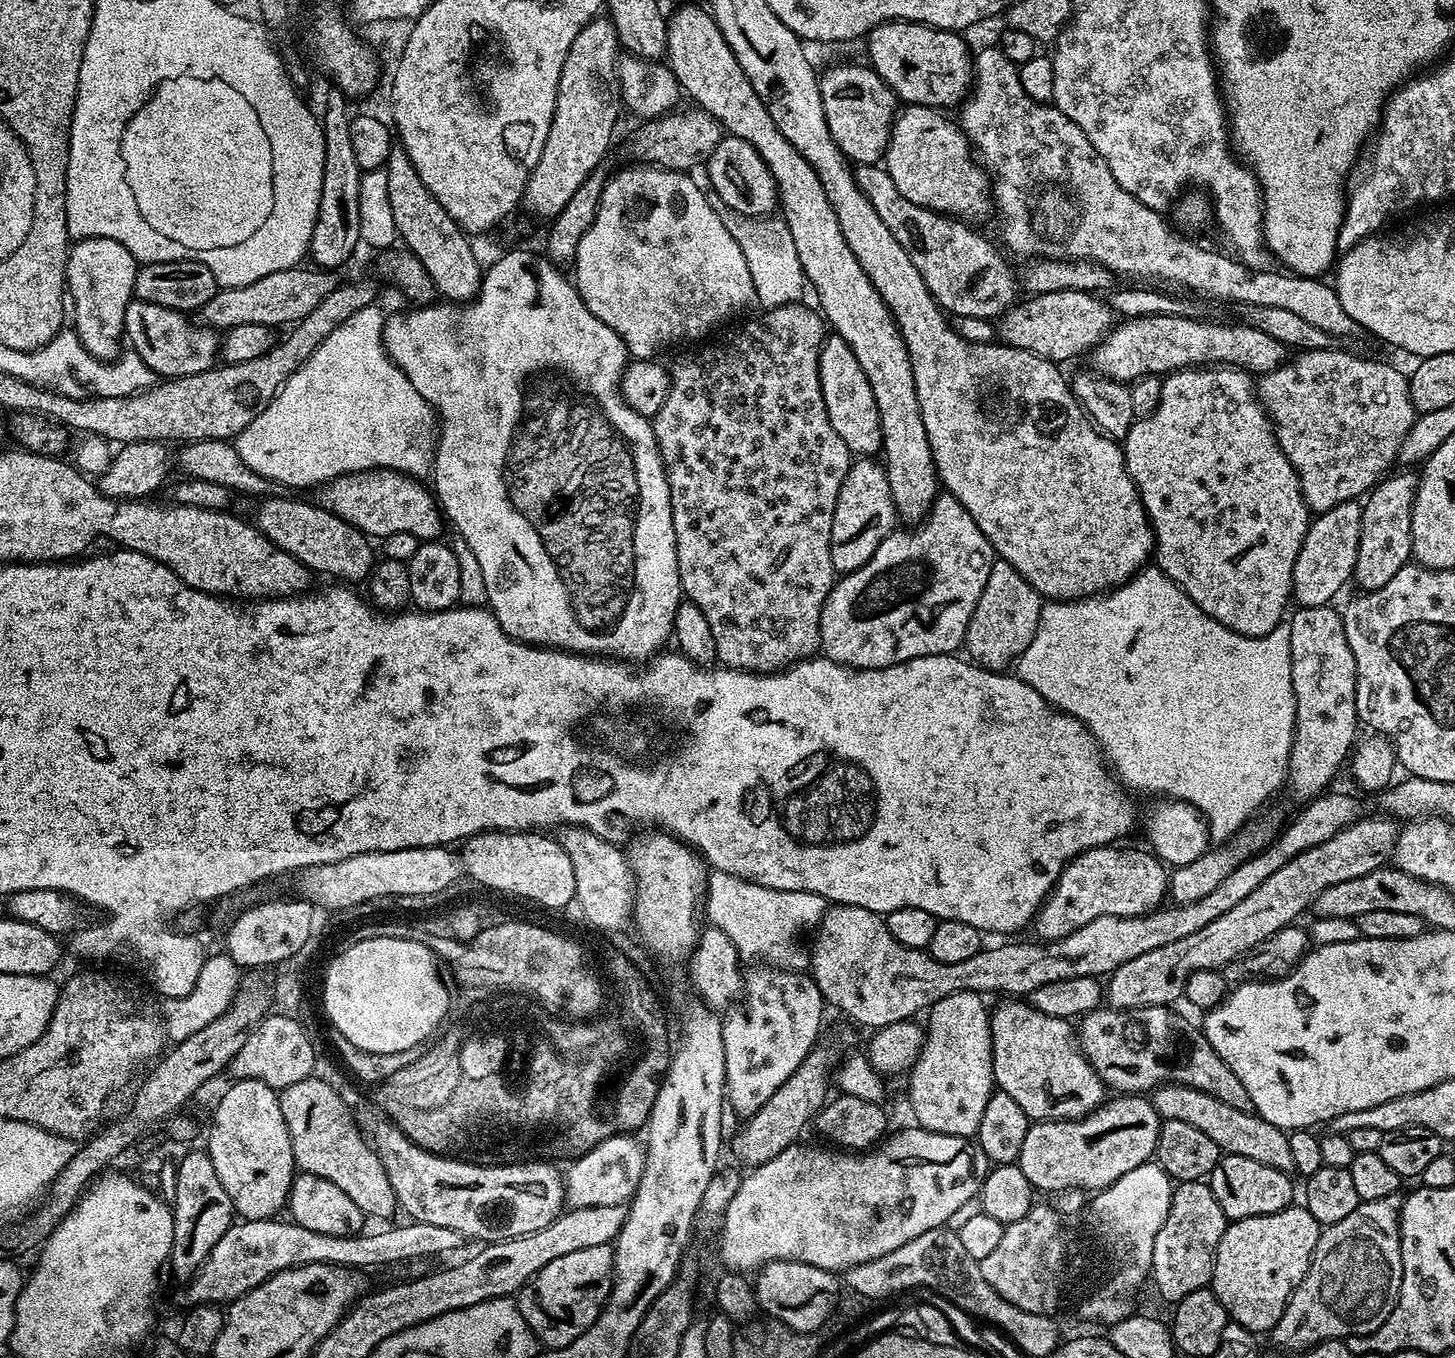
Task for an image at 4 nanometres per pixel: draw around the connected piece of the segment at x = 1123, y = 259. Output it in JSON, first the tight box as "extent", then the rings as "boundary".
{"extent":[958,46,1358,338],"boundary":[[[998,46],[984,48],[980,53],[978,51],[975,53],[972,65],[972,86],[966,99],[959,105],[958,111],[960,111],[958,127],[967,136],[979,163],[983,165],[990,177],[990,196],[994,201],[994,208],[998,216],[1000,212],[1000,236],[1004,239],[1005,244],[1003,247],[1005,249],[1008,247],[1014,255],[1045,260],[1088,260],[1091,264],[1098,264],[1101,268],[1106,269],[1113,277],[1125,276],[1128,279],[1125,281],[1128,282],[1154,282],[1150,280],[1157,280],[1160,283],[1157,285],[1160,286],[1166,286],[1162,284],[1177,284],[1178,287],[1185,288],[1188,292],[1197,292],[1198,295],[1205,296],[1208,300],[1229,300],[1230,303],[1236,304],[1235,306],[1246,304],[1250,306],[1279,306],[1281,310],[1290,310],[1290,314],[1302,318],[1305,322],[1310,322],[1318,330],[1326,330],[1326,334],[1330,334],[1333,338],[1357,335],[1358,329],[1354,318],[1350,318],[1350,314],[1346,314],[1346,310],[1342,310],[1342,302],[1338,302],[1338,294],[1331,283],[1323,284],[1325,282],[1323,279],[1315,276],[1297,276],[1287,270],[1272,272],[1273,270],[1248,268],[1223,251],[1221,251],[1222,253],[1211,252],[1210,249],[1203,248],[1202,245],[1195,244],[1192,240],[1183,240],[1182,237],[1175,236],[1162,220],[1164,218],[1161,213],[1142,206],[1142,202],[1138,202],[1138,198],[1134,198],[1134,194],[1126,194],[1126,190],[1122,190],[1122,186],[1118,186],[1114,174],[1110,174],[1110,166],[1106,166],[1106,162],[1096,153],[1094,146],[1090,146],[1086,134],[1082,134],[1082,130],[1073,120],[1066,118],[1066,114],[1059,112],[1051,103],[1039,104],[1034,98],[1030,98],[1026,94],[1026,90],[1022,90],[1018,65],[1010,62]]]}

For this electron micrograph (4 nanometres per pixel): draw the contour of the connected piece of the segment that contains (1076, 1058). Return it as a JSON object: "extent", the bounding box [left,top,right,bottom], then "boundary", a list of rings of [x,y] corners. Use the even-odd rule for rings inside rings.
{"extent":[992,998,1106,1121],"boundary":[[[1020,998],[1005,999],[1003,1004],[1007,1006],[1008,1012],[1016,1012],[1016,1016],[1015,1019],[1008,1016],[1004,1024],[996,1024],[996,1035],[992,1037],[995,1087],[999,1091],[1010,1094],[1010,1098],[1014,1098],[1018,1106],[1022,1106],[1029,1121],[1081,1120],[1083,1116],[1089,1116],[1095,1108],[1105,1103],[1106,1086],[1094,1070],[1094,1066],[1090,1066],[1090,1062],[1081,1052],[1077,1033],[1067,1019],[1040,1013],[1030,1003]]]}

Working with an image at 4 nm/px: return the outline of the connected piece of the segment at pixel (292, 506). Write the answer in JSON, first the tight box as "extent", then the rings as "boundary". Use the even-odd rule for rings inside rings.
{"extent":[254,495,374,582],"boundary":[[[287,495],[261,499],[254,518],[256,529],[270,538],[274,546],[302,561],[313,573],[325,572],[328,576],[336,576],[332,578],[340,582],[367,581],[374,563],[369,537],[319,503],[307,504],[304,500],[288,499]]]}

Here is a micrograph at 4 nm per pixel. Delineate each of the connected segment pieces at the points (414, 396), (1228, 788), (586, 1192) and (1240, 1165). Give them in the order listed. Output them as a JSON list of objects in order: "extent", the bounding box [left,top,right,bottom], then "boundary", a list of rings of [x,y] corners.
[{"extent":[234,306,438,489],"boundary":[[[373,306],[358,310],[358,314],[350,314],[310,358],[280,388],[275,396],[242,430],[234,437],[235,448],[250,466],[262,476],[279,484],[285,489],[316,488],[327,486],[342,476],[350,476],[353,472],[374,472],[387,470],[420,478],[431,469],[434,463],[434,433],[438,428],[438,420],[434,410],[410,386],[410,378],[389,358],[384,348],[385,313]]]},{"extent":[1014,566,1296,842],"boundary":[[[1145,566],[1118,588],[1103,594],[1086,596],[1082,600],[1048,602],[1041,607],[1040,621],[1030,646],[1014,665],[1015,675],[1038,692],[1044,701],[1060,712],[1075,716],[1100,749],[1107,767],[1129,793],[1149,792],[1156,798],[1183,800],[1192,804],[1208,822],[1208,834],[1213,841],[1227,842],[1257,815],[1256,812],[1276,791],[1283,789],[1288,774],[1288,759],[1296,725],[1296,699],[1290,674],[1290,634],[1282,622],[1265,636],[1243,636],[1219,624],[1193,602],[1171,578],[1155,566]]]},{"extent":[564,1134,646,1208],"boundary":[[[619,1134],[603,1140],[598,1146],[590,1149],[585,1156],[575,1157],[566,1168],[564,1176],[564,1195],[567,1203],[573,1208],[586,1206],[627,1205],[636,1193],[638,1182],[644,1173],[646,1148],[635,1140],[635,1135]]]},{"extent":[1210,1154,1293,1222],"boundary":[[[1227,1154],[1221,1155],[1210,1177],[1214,1198],[1218,1198],[1218,1206],[1222,1206],[1222,1214],[1229,1222],[1274,1214],[1289,1207],[1293,1203],[1292,1180],[1289,1173],[1274,1170],[1274,1166],[1262,1166],[1262,1162],[1254,1162],[1254,1158]]]}]

